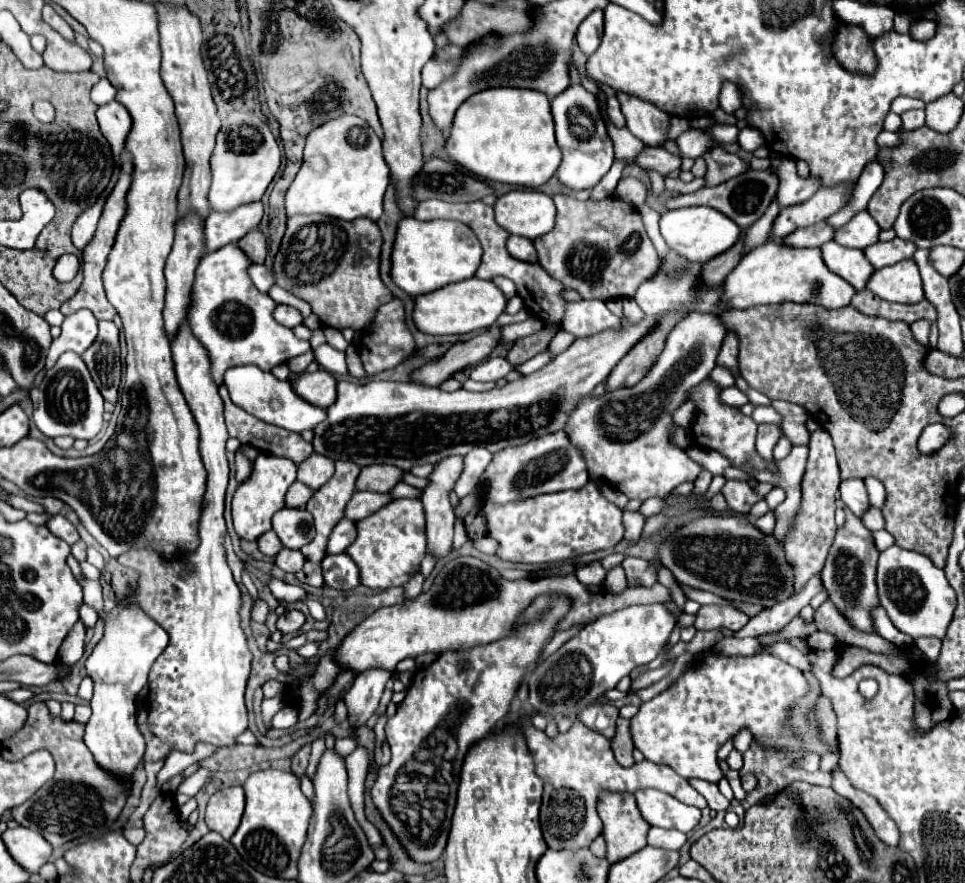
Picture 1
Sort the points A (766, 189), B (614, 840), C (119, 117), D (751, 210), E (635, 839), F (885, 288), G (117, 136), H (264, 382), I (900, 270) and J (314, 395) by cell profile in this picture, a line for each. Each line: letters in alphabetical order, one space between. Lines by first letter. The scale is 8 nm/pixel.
A D
B E
C G
F I
H
J

